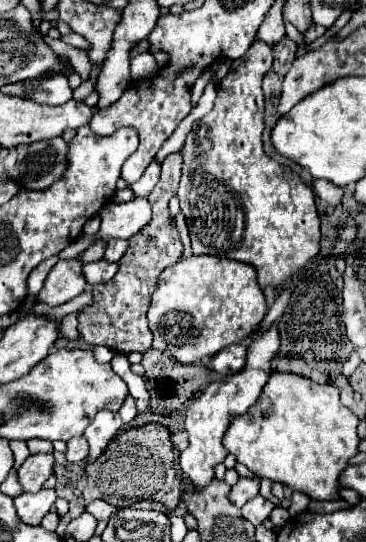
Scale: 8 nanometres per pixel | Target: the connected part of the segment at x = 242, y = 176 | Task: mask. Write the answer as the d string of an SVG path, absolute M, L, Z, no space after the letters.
M254 42L250 50L232 62L228 76L218 84L214 108L200 118L190 130L182 148L184 166L178 188L180 210L190 224L192 252L210 254L246 262L256 268L260 288L282 288L296 272L300 272L320 252L320 218L314 204L314 192L300 176L276 160L270 160L262 150L264 130L264 94L262 78L272 66L272 46Z

